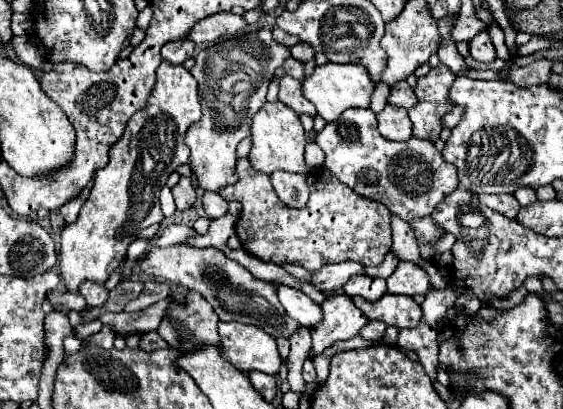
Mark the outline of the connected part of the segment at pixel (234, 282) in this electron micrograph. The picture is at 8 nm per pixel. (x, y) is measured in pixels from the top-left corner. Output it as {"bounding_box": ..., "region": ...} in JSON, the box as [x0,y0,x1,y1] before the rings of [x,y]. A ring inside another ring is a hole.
{"bounding_box":[141,244,303,338],"region":[[[175,244],[175,246],[167,246],[167,248],[155,246],[141,260],[141,270],[149,276],[165,278],[169,282],[175,282],[189,290],[199,292],[201,296],[205,296],[209,300],[209,304],[217,312],[219,320],[237,320],[237,322],[245,322],[245,324],[255,324],[255,326],[265,328],[265,332],[271,334],[273,338],[281,338],[281,336],[291,338],[299,328],[303,328],[299,322],[293,322],[293,318],[289,318],[285,314],[285,310],[277,298],[275,284],[257,280],[247,268],[225,258],[225,254],[217,248],[191,248],[187,244]],[[225,286],[231,288],[231,292],[235,294],[235,300],[229,302],[225,298],[219,298],[219,290]],[[261,298],[267,304],[255,304]]]}

